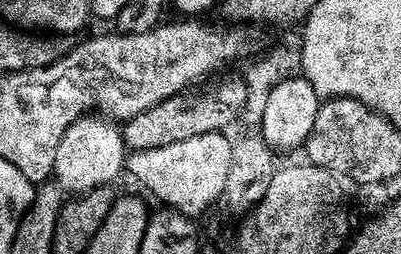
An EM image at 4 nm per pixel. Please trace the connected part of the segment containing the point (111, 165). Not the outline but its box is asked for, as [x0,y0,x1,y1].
[54,116,128,196]

